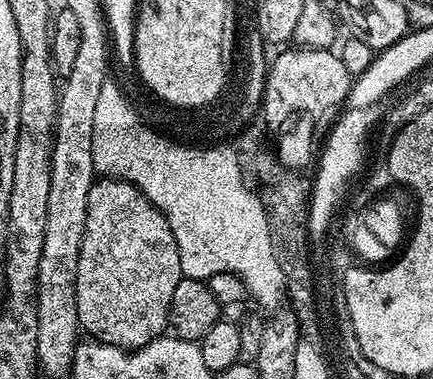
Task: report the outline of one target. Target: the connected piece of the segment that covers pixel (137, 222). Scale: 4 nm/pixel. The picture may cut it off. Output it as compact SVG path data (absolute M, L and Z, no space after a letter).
M102 177L95 180L88 191L87 223L84 227L82 246L79 253L79 266L76 274L76 311L79 313L81 332L95 341L103 341L127 351L139 349L152 343L167 332L170 323L170 304L172 291L176 291L176 283L182 281L180 267L180 251L176 247L176 239L172 235L172 227L168 227L168 219L145 197L131 181L121 181L118 177Z

